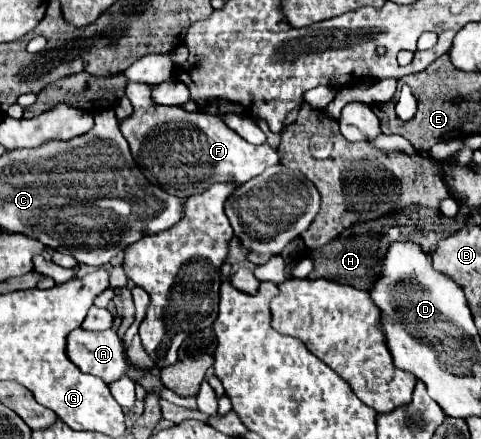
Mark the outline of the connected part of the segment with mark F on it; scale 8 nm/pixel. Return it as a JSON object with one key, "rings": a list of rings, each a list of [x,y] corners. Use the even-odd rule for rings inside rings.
{"rings":[[[128,82],[126,86],[125,96],[130,100],[134,113],[126,121],[122,121],[122,135],[130,143],[130,151],[134,155],[134,161],[140,167],[140,171],[144,173],[144,177],[150,183],[162,187],[164,191],[186,199],[190,195],[206,191],[214,183],[236,183],[236,185],[242,185],[248,179],[260,175],[266,167],[280,163],[278,151],[272,149],[268,143],[264,143],[264,145],[250,145],[250,143],[246,143],[240,135],[236,135],[236,131],[230,131],[228,125],[216,115],[200,113],[200,111],[188,113],[188,111],[180,109],[180,107],[156,105],[152,101],[152,97],[150,97],[150,89],[146,85],[142,86],[144,87],[140,87],[140,83],[136,82]]]}

